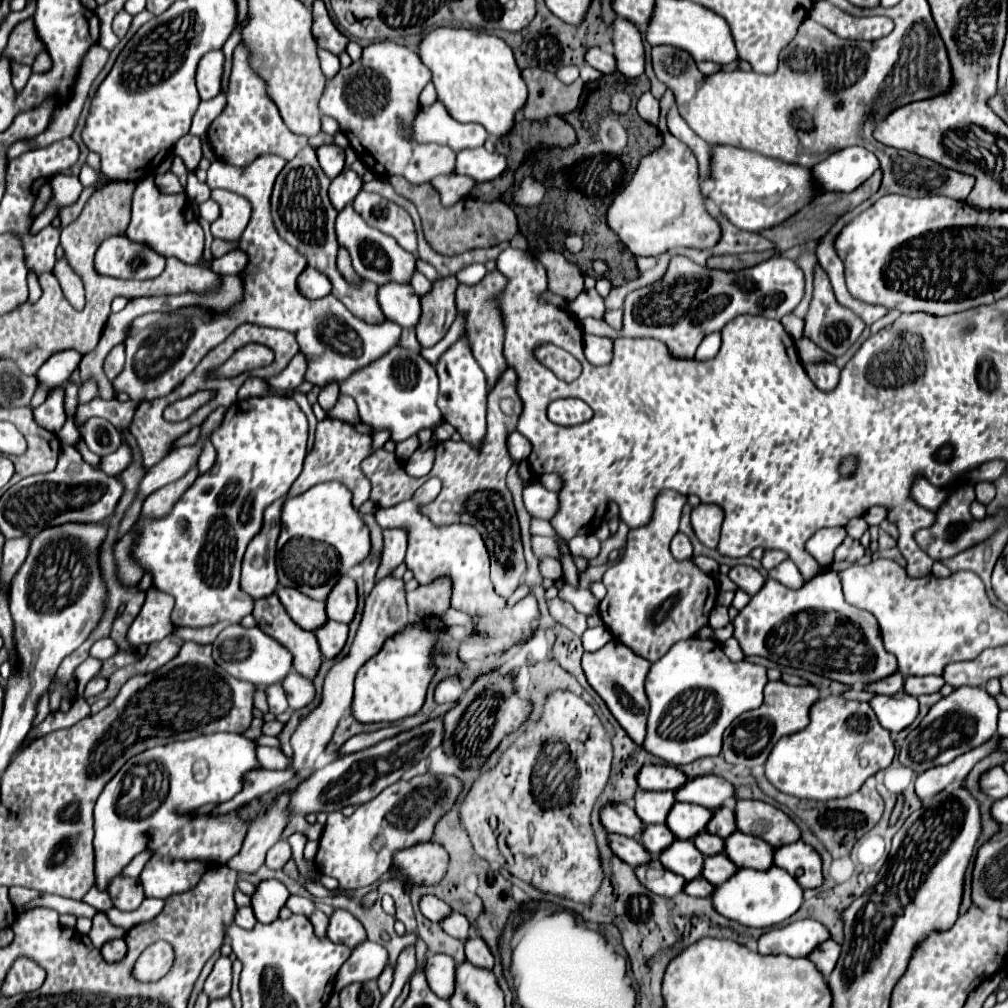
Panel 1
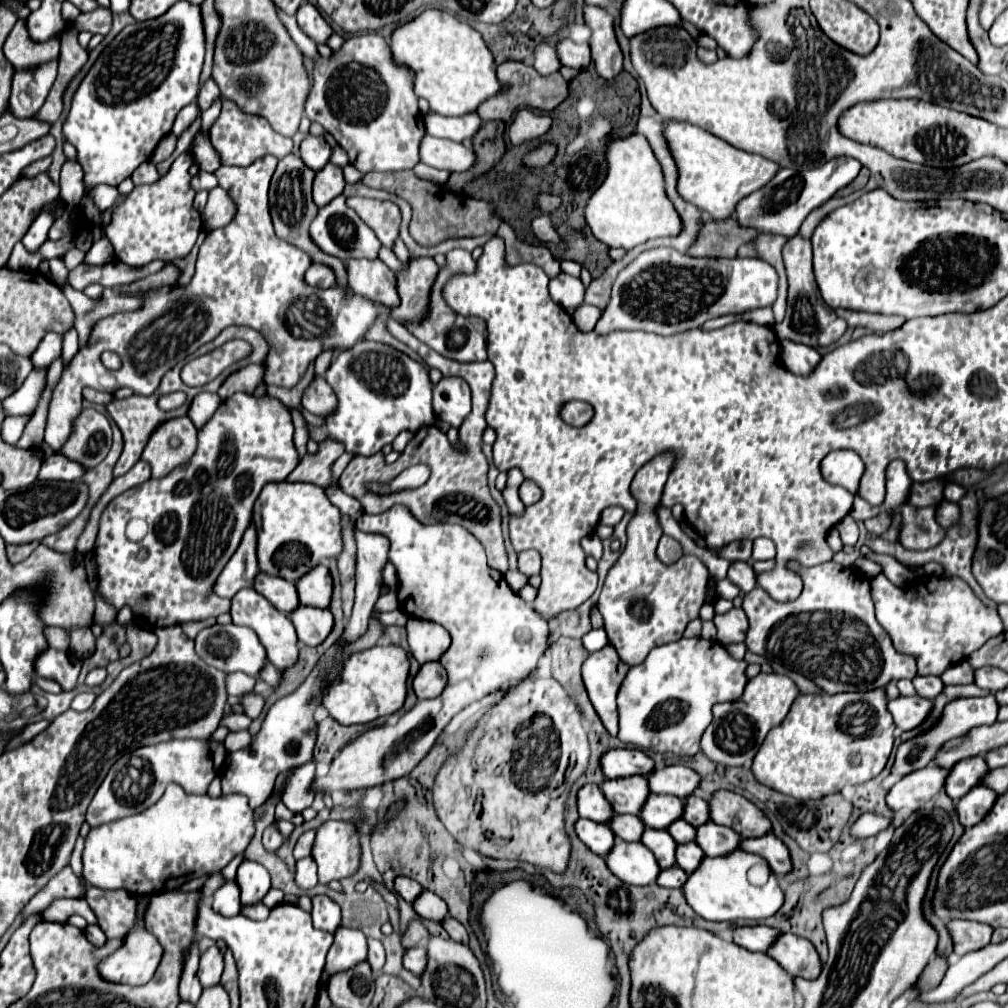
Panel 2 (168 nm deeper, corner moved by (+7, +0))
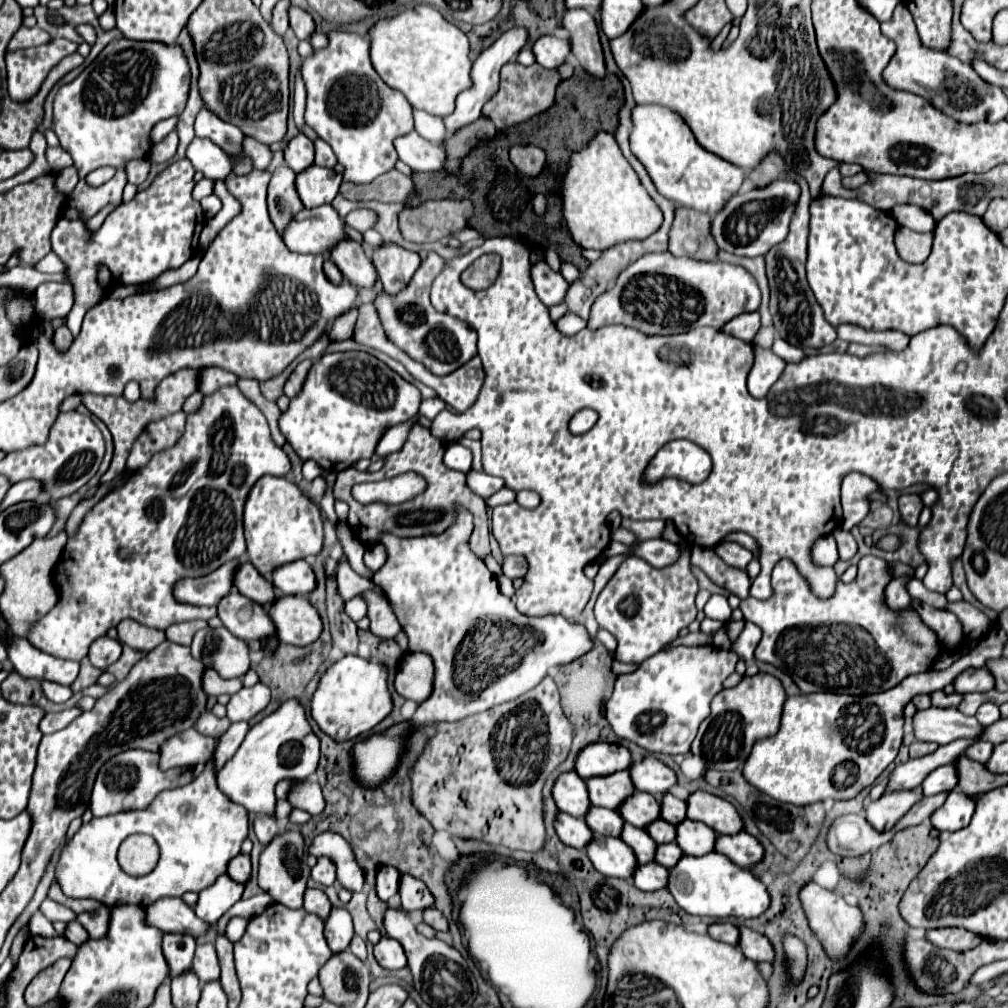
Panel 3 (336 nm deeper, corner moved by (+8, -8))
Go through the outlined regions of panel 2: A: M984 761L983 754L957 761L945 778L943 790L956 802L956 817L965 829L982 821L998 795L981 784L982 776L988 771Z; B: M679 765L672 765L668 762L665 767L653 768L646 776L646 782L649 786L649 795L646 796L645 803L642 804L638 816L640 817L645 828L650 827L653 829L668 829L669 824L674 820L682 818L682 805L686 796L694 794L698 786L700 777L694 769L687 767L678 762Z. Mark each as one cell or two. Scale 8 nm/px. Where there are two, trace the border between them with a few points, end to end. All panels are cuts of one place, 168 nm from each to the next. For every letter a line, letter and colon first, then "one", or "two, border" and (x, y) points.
A: two, border (980, 784), (970, 787), (956, 802)
B: two, border (650, 793), (672, 794), (684, 799)

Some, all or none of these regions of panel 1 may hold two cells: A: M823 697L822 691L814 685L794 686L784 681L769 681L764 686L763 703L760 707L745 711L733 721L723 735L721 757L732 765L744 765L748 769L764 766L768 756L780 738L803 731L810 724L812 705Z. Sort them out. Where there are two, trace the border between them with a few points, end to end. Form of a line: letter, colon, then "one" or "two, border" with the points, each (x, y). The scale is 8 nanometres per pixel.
A: one

